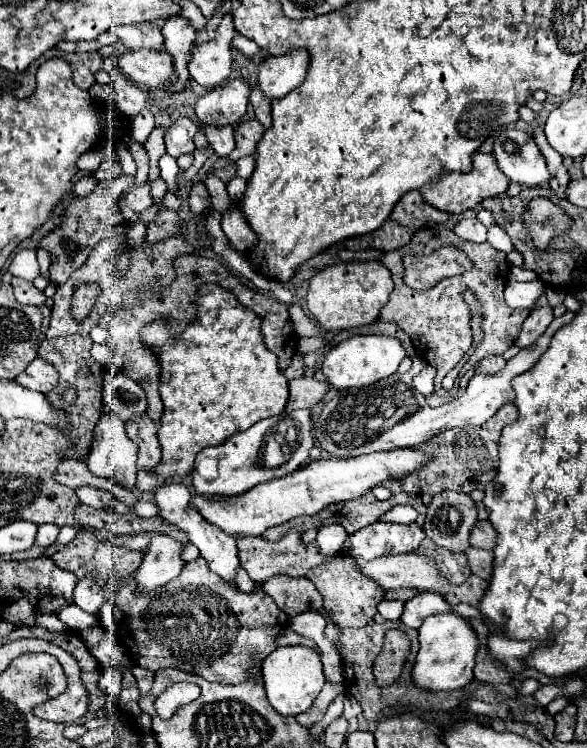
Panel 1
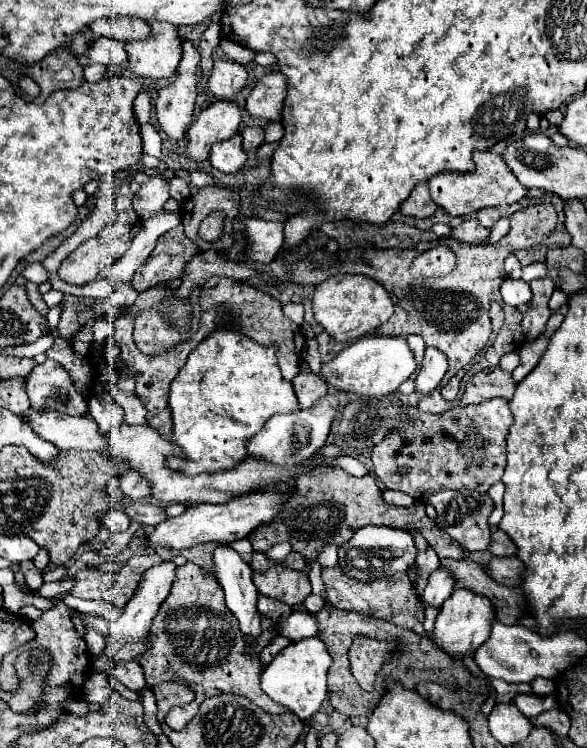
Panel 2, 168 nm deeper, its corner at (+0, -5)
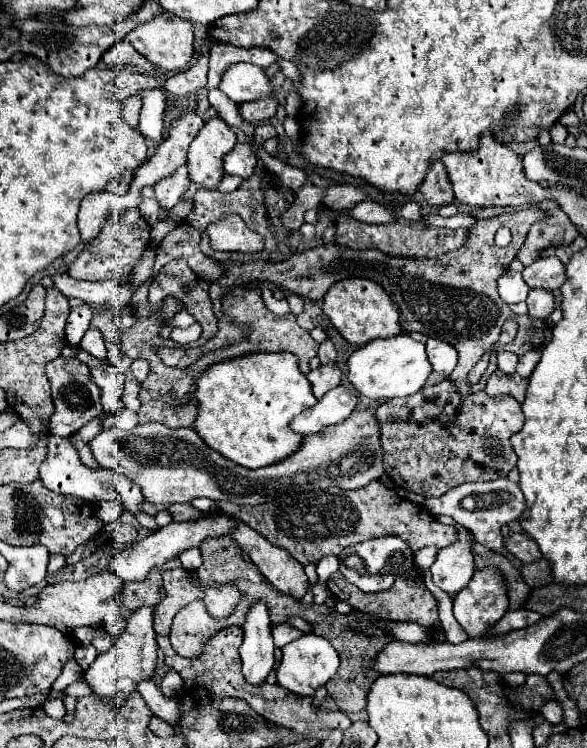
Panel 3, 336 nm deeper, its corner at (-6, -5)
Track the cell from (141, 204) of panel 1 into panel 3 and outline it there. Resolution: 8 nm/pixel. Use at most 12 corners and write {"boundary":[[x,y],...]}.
{"boundary":[[188,167],[156,183],[160,207],[170,209],[188,191]]}

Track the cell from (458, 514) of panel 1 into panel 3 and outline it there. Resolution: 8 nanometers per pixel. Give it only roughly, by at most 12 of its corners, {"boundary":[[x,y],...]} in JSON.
{"boundary":[[508,479],[462,483],[426,499],[484,547],[502,551],[500,527],[526,503]]}

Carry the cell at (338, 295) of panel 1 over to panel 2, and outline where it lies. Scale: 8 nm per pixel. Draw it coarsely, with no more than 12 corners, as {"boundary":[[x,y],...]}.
{"boundary":[[334,275],[316,287],[314,319],[344,343],[394,313],[382,283]]}

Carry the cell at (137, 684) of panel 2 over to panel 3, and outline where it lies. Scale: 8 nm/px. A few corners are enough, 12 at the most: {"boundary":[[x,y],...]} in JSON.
{"boundary":[[154,681],[138,685],[152,713],[172,727],[180,723],[180,701],[166,697]]}

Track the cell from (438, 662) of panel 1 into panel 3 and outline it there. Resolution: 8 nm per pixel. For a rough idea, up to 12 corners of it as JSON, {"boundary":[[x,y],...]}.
{"boundary":[[478,569],[454,597],[468,637],[484,637],[508,611],[500,569]]}

